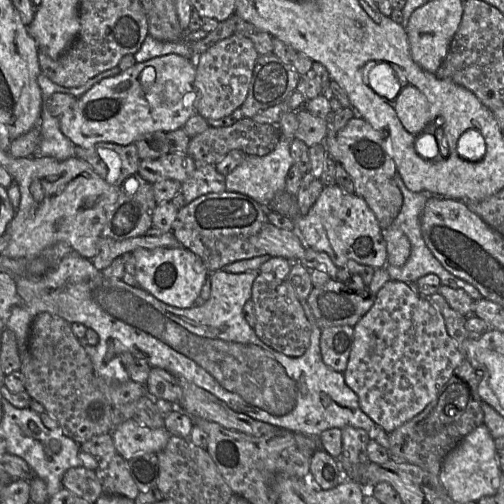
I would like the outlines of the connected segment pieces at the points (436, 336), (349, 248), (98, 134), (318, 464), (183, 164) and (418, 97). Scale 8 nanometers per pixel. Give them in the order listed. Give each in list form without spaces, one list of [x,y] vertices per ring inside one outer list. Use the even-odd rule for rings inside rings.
[[[393,279],[386,282],[370,310],[353,327],[354,342],[344,380],[358,395],[361,409],[388,433],[421,413],[464,359],[456,341],[448,334],[438,308],[406,282]]]
[[[338,185],[324,187],[310,211],[306,215],[299,215],[295,218],[295,226],[295,231],[300,235],[306,247],[326,252],[339,268],[345,266],[349,260],[355,260],[375,269],[386,267],[386,242],[383,237],[383,229],[374,212],[362,197],[355,193],[347,193]]]
[[[169,54],[152,58],[143,63],[136,63],[118,76],[101,80],[80,96],[74,107],[59,119],[60,129],[75,146],[82,148],[91,148],[102,142],[126,146],[134,144],[140,136],[145,134],[168,133],[181,129],[192,116],[197,115],[195,76],[195,60],[193,62],[177,54]],[[168,82],[172,82],[179,92],[179,99],[174,104],[169,104],[163,100],[163,89]]]
[[[323,448],[316,450],[311,457],[311,481],[322,489],[332,489],[349,479],[341,468],[337,458],[331,456]]]
[[[169,153],[158,159],[143,159],[138,173],[152,184],[164,180],[176,180],[183,183],[195,170],[195,160],[188,156]]]
[[[402,85],[393,103],[399,120],[409,133],[418,136],[430,126],[429,103],[416,87]]]

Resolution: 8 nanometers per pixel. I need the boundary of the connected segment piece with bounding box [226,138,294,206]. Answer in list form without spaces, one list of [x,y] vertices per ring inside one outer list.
[[[281,138],[274,150],[265,156],[248,156],[228,175],[226,191],[249,196],[268,206],[279,193],[286,190],[286,177],[294,164],[291,141]]]

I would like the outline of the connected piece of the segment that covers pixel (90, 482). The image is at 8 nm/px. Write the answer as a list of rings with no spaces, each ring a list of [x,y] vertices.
[[[84,466],[68,469],[63,475],[62,485],[92,503],[104,494],[95,471]]]

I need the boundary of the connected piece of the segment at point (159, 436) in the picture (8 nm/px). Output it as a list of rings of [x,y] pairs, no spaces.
[[[127,420],[114,427],[111,436],[117,454],[128,461],[137,452],[160,452],[167,445],[171,434],[165,427],[152,429],[134,420]]]

